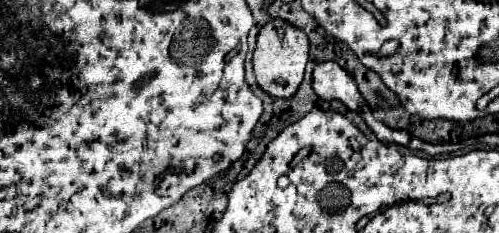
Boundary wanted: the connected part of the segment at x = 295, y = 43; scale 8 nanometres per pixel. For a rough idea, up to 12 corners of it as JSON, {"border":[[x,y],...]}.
{"border":[[284,19],[258,33],[254,73],[272,97],[296,93],[310,41]]}

